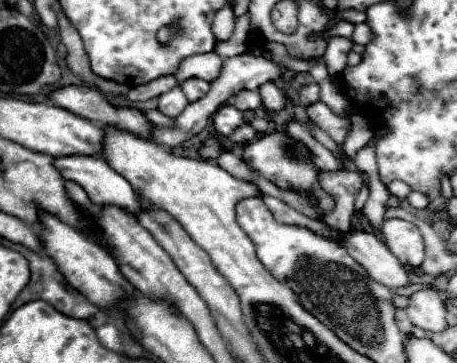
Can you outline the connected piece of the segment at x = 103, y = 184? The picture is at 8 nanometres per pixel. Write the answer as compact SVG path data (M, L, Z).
M67 155L67 157L57 157L55 159L55 167L61 171L63 179L79 183L87 191L89 199L97 207L109 207L109 205L111 207L119 207L121 211L127 211L127 215L131 215L131 217L137 217L143 211L147 211L147 205L143 203L143 199L139 197L139 193L131 187L131 183L127 183L127 179L123 179L115 169L111 169L105 159L81 157L81 155Z

